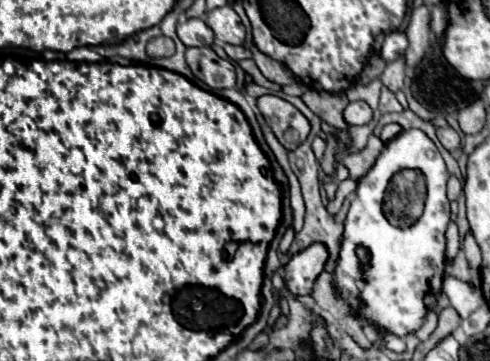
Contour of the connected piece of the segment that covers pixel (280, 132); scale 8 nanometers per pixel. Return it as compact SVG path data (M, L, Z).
M260 96L258 98L258 110L262 112L264 120L272 128L278 142L290 152L300 142L304 142L310 134L310 122L308 118L296 110L292 104L278 96Z

